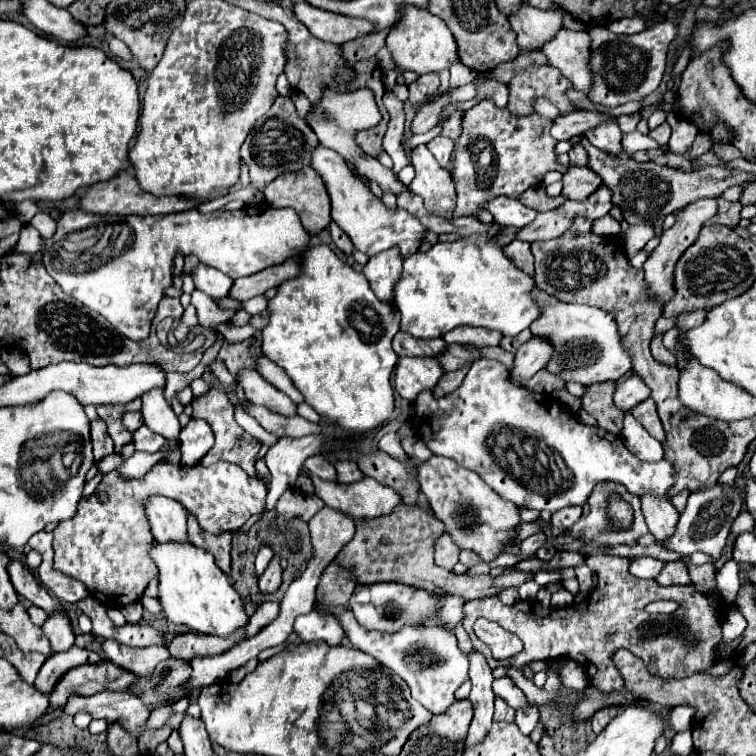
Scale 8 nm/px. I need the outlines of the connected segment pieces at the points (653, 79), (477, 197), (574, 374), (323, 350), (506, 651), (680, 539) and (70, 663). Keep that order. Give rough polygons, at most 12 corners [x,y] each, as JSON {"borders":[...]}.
{"borders":[[[587,27],[593,83],[615,109],[659,87],[677,27],[635,35]],[[481,101],[461,119],[453,217],[517,199],[555,163],[551,121]],[[533,287],[529,329],[563,381],[619,381],[631,371],[615,317]],[[327,245],[261,331],[321,419],[393,413],[393,303]],[[479,618],[475,635],[495,659],[509,659],[522,641],[497,623]],[[739,487],[691,493],[667,551],[717,561],[743,507]],[[79,649],[55,653],[33,687],[51,693],[69,669],[101,663],[99,653]]]}

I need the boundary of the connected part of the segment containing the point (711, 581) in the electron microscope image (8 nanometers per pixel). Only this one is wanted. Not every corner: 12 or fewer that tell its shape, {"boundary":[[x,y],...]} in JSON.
{"boundary":[[711,563],[691,565],[691,583],[701,593],[717,587]]}

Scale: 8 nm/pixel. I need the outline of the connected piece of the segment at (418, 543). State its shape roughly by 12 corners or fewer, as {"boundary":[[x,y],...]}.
{"boundary":[[415,505],[355,519],[333,559],[357,583],[395,581],[477,599],[531,573],[435,565],[445,525]]}

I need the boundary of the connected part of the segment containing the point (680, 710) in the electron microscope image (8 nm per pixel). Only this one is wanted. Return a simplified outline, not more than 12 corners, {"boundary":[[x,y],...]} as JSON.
{"boundary":[[673,707],[667,719],[675,733],[689,729],[693,707]]}

